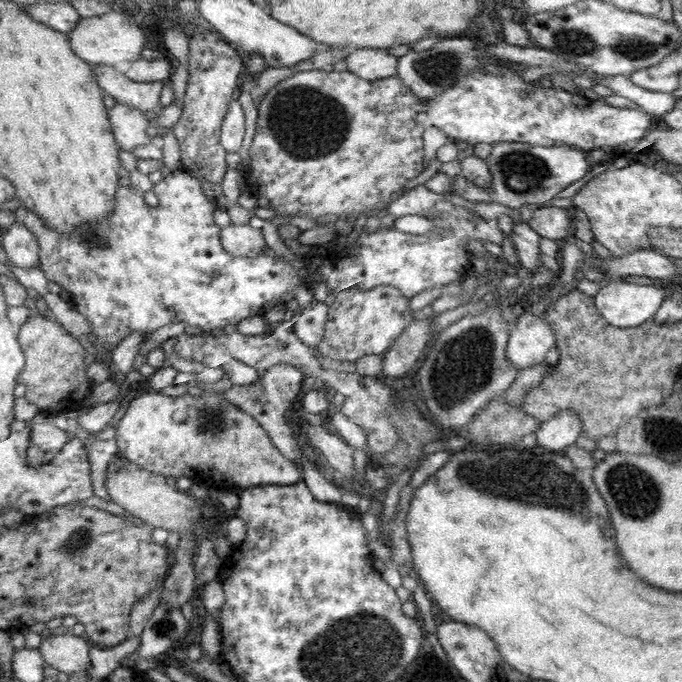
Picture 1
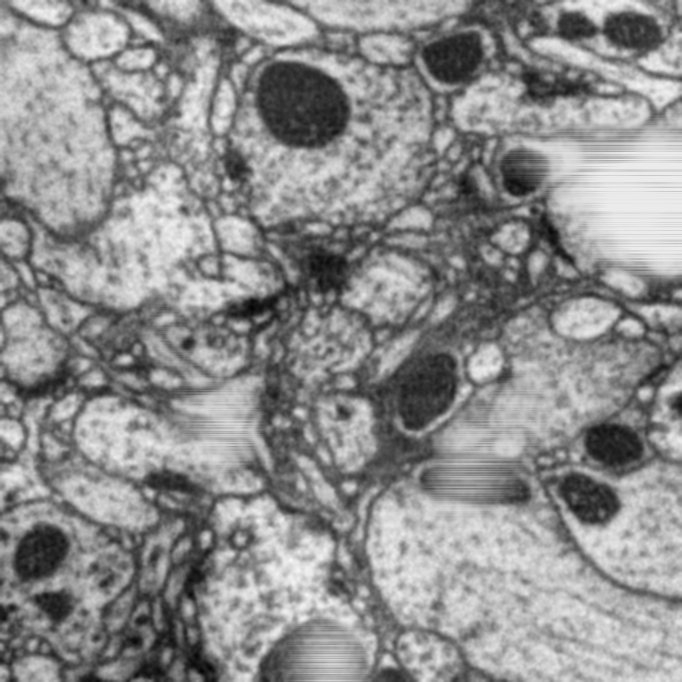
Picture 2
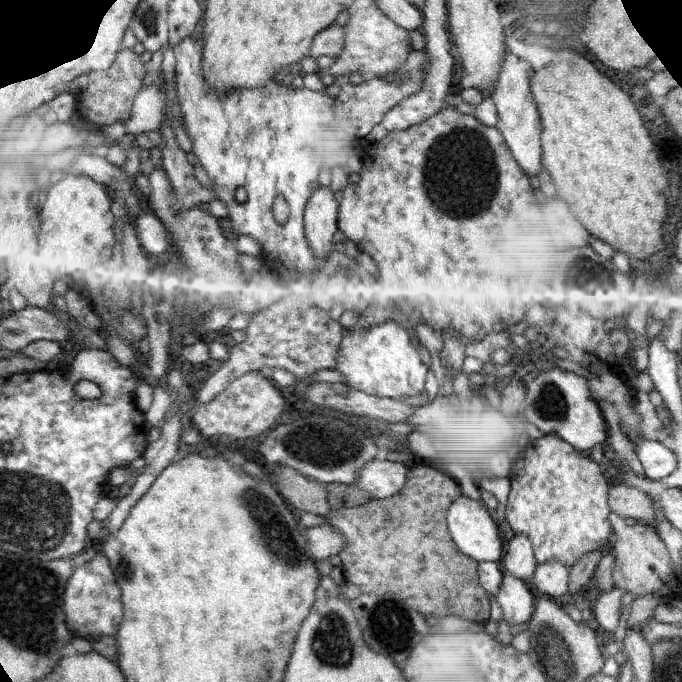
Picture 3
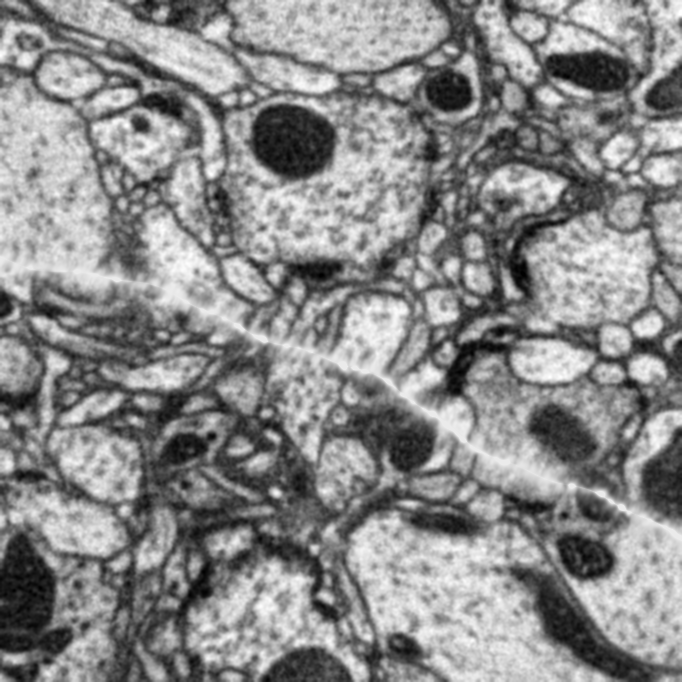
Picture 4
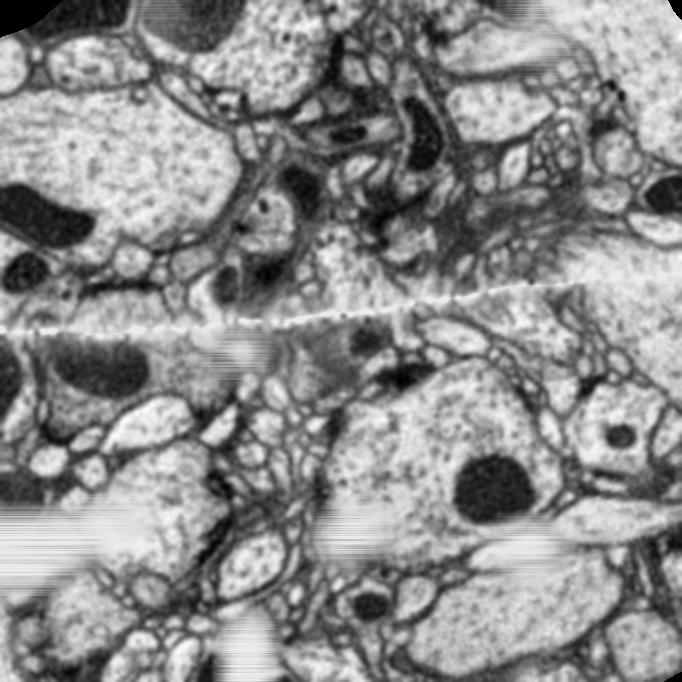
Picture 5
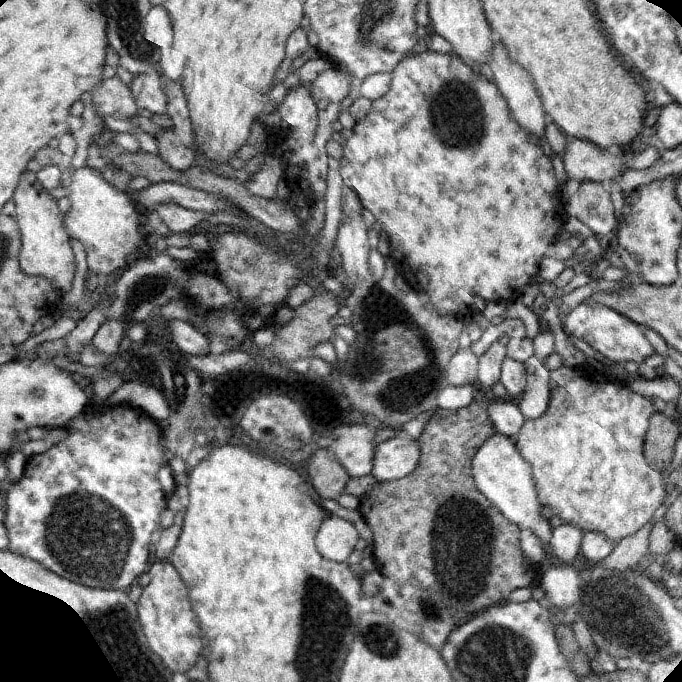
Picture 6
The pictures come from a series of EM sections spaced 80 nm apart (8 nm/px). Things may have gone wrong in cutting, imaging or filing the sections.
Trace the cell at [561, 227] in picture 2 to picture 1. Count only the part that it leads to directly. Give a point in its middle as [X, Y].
[622, 204]

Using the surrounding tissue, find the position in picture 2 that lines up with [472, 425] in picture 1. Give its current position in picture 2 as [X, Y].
[437, 434]

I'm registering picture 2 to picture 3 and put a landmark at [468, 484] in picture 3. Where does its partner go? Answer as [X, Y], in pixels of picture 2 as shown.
[535, 296]

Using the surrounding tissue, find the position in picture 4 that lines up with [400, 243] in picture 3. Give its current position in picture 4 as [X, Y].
[312, 226]

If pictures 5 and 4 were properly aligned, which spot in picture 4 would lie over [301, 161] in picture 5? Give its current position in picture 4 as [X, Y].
[289, 505]

